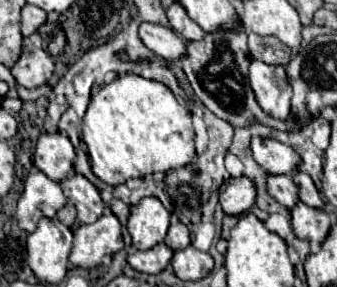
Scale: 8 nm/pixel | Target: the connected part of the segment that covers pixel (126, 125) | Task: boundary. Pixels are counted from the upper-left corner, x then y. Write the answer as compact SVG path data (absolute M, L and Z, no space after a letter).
M127 73L97 89L91 97L87 113L83 117L83 141L89 149L89 161L93 173L107 185L125 183L129 177L145 177L149 173L167 173L181 165L187 165L195 157L195 133L191 125L191 113L179 105L177 97L169 87L157 81L143 79L135 73Z

